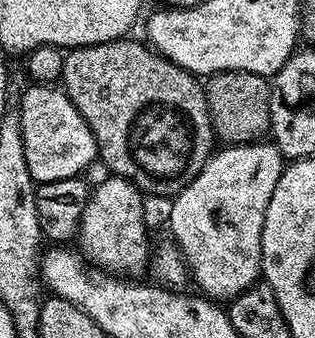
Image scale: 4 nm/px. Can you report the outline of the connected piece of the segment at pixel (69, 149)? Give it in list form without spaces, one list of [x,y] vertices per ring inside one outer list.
[[[29,84],[29,87],[21,94],[19,102],[22,120],[22,136],[24,155],[27,158],[27,168],[37,184],[42,182],[54,182],[55,180],[67,180],[84,175],[85,169],[92,164],[93,158],[98,157],[97,141],[83,116],[79,116],[79,108],[71,104],[64,89],[57,84]]]

